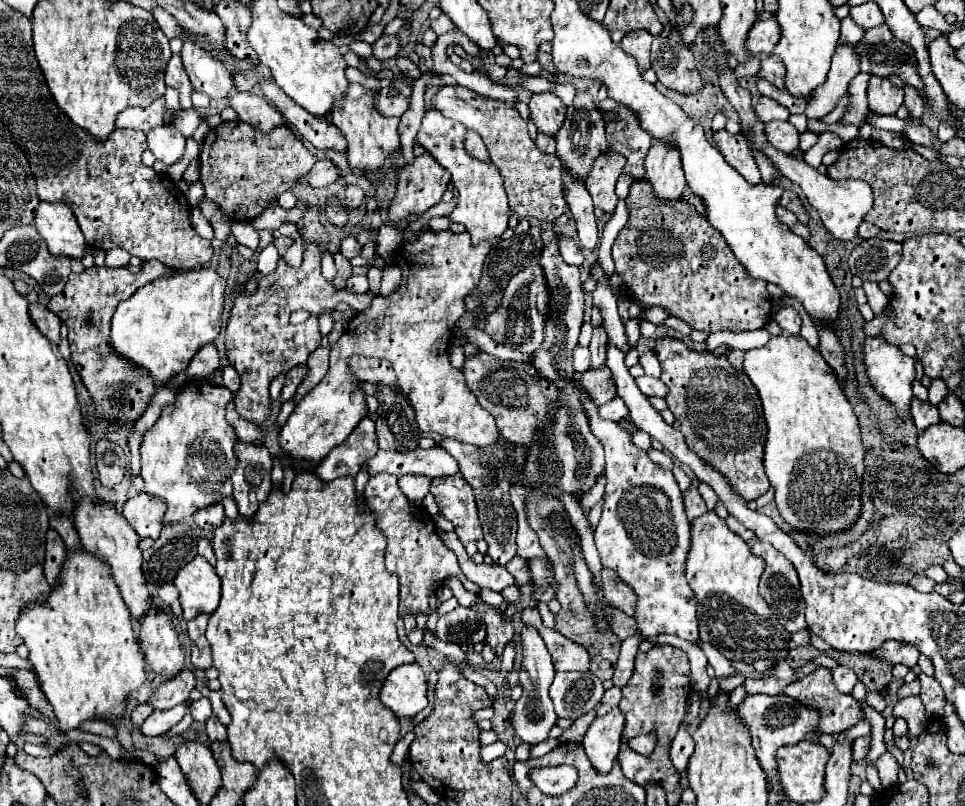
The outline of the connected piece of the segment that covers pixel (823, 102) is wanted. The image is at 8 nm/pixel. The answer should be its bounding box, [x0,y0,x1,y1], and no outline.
[806,44,858,118]

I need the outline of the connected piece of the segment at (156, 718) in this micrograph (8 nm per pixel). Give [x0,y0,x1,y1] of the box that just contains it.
[140,704,186,738]

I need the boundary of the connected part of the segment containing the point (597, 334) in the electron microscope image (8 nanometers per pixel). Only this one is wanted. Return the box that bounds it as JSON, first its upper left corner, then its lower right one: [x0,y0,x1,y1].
[590,306,608,368]

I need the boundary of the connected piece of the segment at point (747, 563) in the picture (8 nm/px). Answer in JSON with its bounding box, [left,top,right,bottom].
[686,512,790,672]

